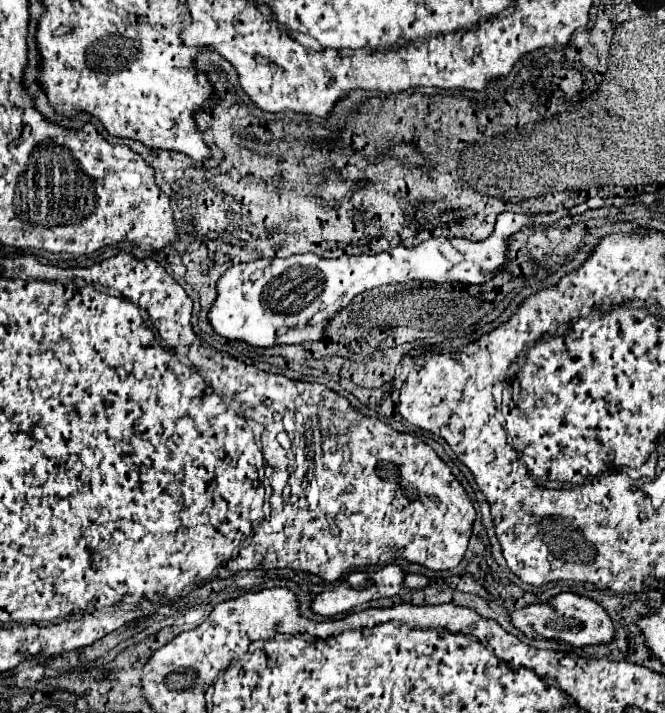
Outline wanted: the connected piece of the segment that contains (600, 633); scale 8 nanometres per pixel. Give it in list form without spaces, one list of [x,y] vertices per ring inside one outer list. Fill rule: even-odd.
[[[562,592],[552,596],[548,604],[530,604],[520,610],[508,612],[514,628],[524,632],[528,638],[550,638],[560,640],[570,646],[590,646],[600,642],[610,642],[614,634],[614,626],[606,610],[586,596],[578,596],[572,592]]]

